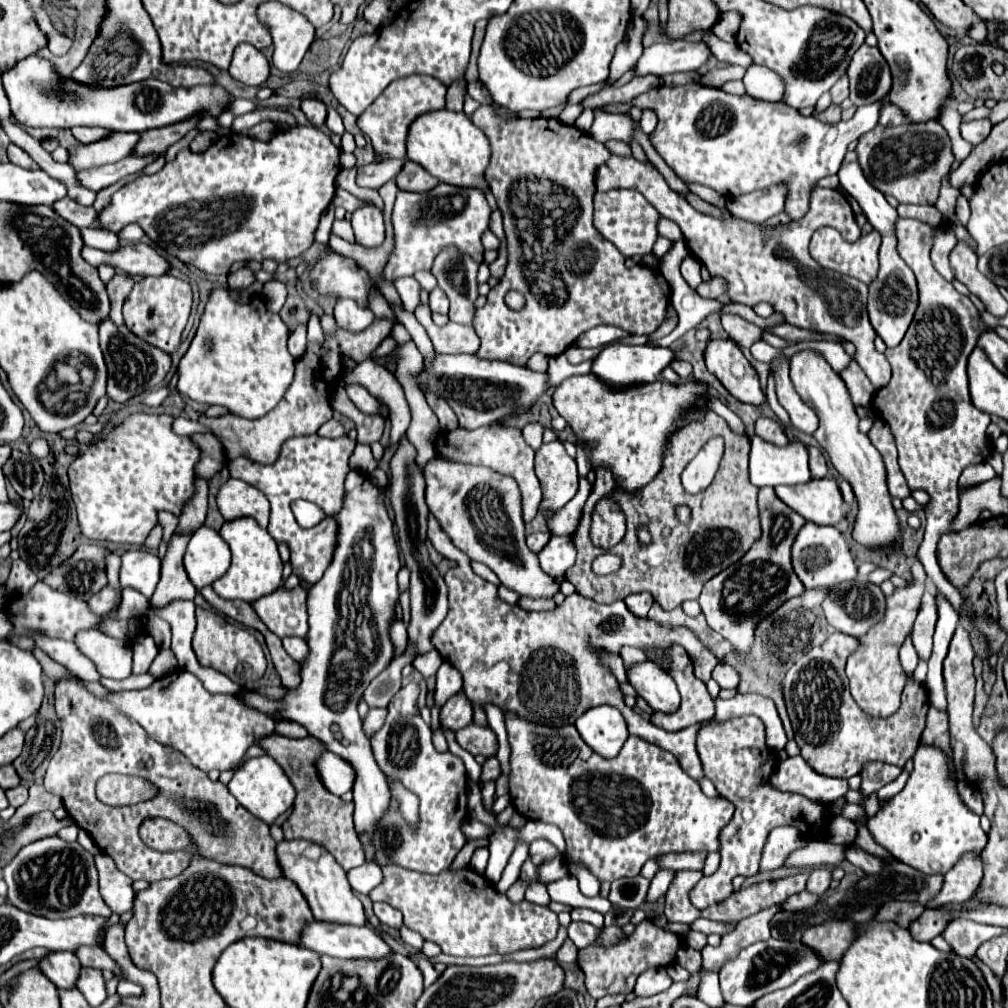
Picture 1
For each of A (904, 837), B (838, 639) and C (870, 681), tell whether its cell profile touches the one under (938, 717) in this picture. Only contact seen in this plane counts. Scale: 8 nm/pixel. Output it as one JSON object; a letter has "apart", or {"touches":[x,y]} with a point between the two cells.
{"A":{"touches":[946,759]},"B":{"touches":[924,725]},"C":"apart"}

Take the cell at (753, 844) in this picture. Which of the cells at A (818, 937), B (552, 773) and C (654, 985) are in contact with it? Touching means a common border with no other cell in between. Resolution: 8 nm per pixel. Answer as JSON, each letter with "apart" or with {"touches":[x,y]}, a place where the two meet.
{"A":"apart","B":{"touches":[729,821]},"C":"apart"}

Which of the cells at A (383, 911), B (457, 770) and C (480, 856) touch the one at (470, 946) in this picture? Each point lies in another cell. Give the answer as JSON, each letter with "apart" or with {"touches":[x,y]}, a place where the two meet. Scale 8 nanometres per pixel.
{"A":{"touches":[392,906]},"B":{"touches":[415,870]},"C":{"touches":[476,872]}}

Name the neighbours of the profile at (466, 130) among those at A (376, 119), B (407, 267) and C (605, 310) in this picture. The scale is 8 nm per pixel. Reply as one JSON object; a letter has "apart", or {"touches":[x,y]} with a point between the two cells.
{"A":{"touches":[412,122]},"B":{"touches":[462,186]},"C":{"touches":[489,148]}}

